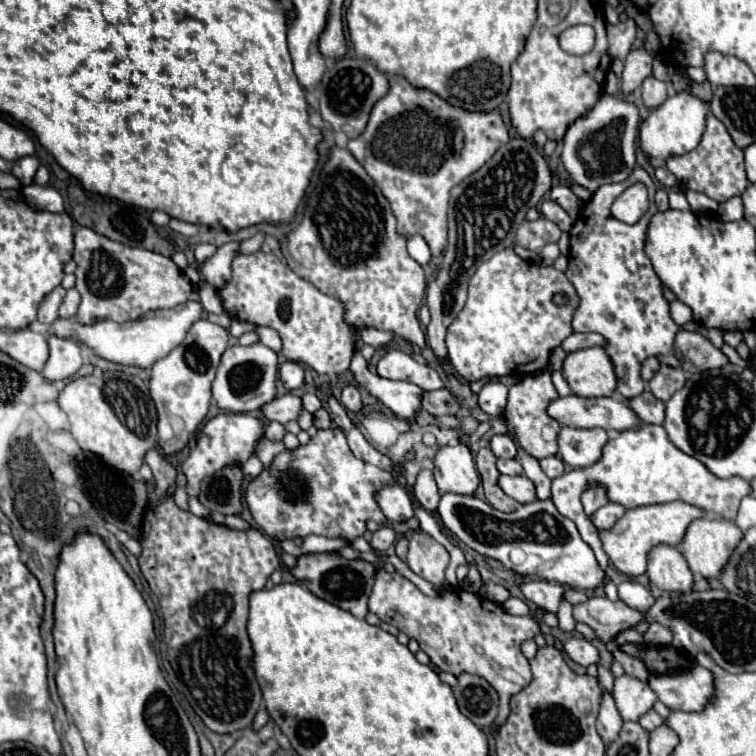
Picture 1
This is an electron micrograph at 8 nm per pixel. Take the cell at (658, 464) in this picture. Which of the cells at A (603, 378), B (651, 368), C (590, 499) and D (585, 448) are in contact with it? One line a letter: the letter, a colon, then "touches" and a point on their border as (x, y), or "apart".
A: apart
B: apart
C: touches (583, 490)
D: touches (595, 462)

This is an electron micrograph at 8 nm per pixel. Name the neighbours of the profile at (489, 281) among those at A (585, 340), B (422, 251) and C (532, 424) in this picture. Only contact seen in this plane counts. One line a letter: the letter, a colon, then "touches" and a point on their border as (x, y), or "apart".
A: touches (565, 338)
B: apart
C: touches (533, 373)

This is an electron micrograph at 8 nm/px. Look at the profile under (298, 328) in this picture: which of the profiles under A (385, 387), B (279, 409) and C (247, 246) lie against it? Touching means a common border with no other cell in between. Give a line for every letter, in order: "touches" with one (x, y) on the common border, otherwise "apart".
A: touches (351, 359)
B: apart
C: touches (247, 254)

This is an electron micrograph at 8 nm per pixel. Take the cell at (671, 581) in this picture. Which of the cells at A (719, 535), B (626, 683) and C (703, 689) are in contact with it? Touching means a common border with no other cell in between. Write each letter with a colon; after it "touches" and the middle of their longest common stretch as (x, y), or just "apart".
A: touches (685, 559)
B: apart
C: apart

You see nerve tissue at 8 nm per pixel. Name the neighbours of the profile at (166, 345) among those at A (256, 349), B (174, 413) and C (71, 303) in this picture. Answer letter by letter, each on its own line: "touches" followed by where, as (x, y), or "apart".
A: apart
B: touches (180, 343)
C: touches (66, 318)

